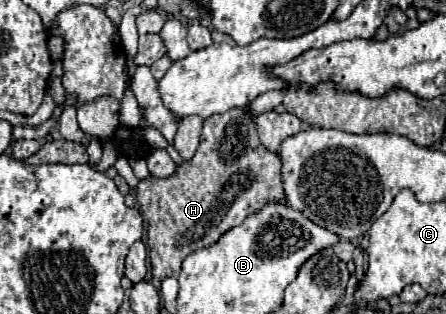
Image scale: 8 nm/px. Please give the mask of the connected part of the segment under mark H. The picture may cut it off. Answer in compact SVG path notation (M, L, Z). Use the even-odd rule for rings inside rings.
M234 108L224 114L214 114L206 118L200 136L200 146L190 160L176 166L176 172L168 178L146 178L136 186L136 200L142 216L148 224L148 256L152 266L152 276L164 280L168 276L178 276L182 260L204 246L214 244L226 230L242 224L242 220L268 202L284 202L284 188L280 176L282 162L278 154L268 152L258 140L256 124L244 108Z

